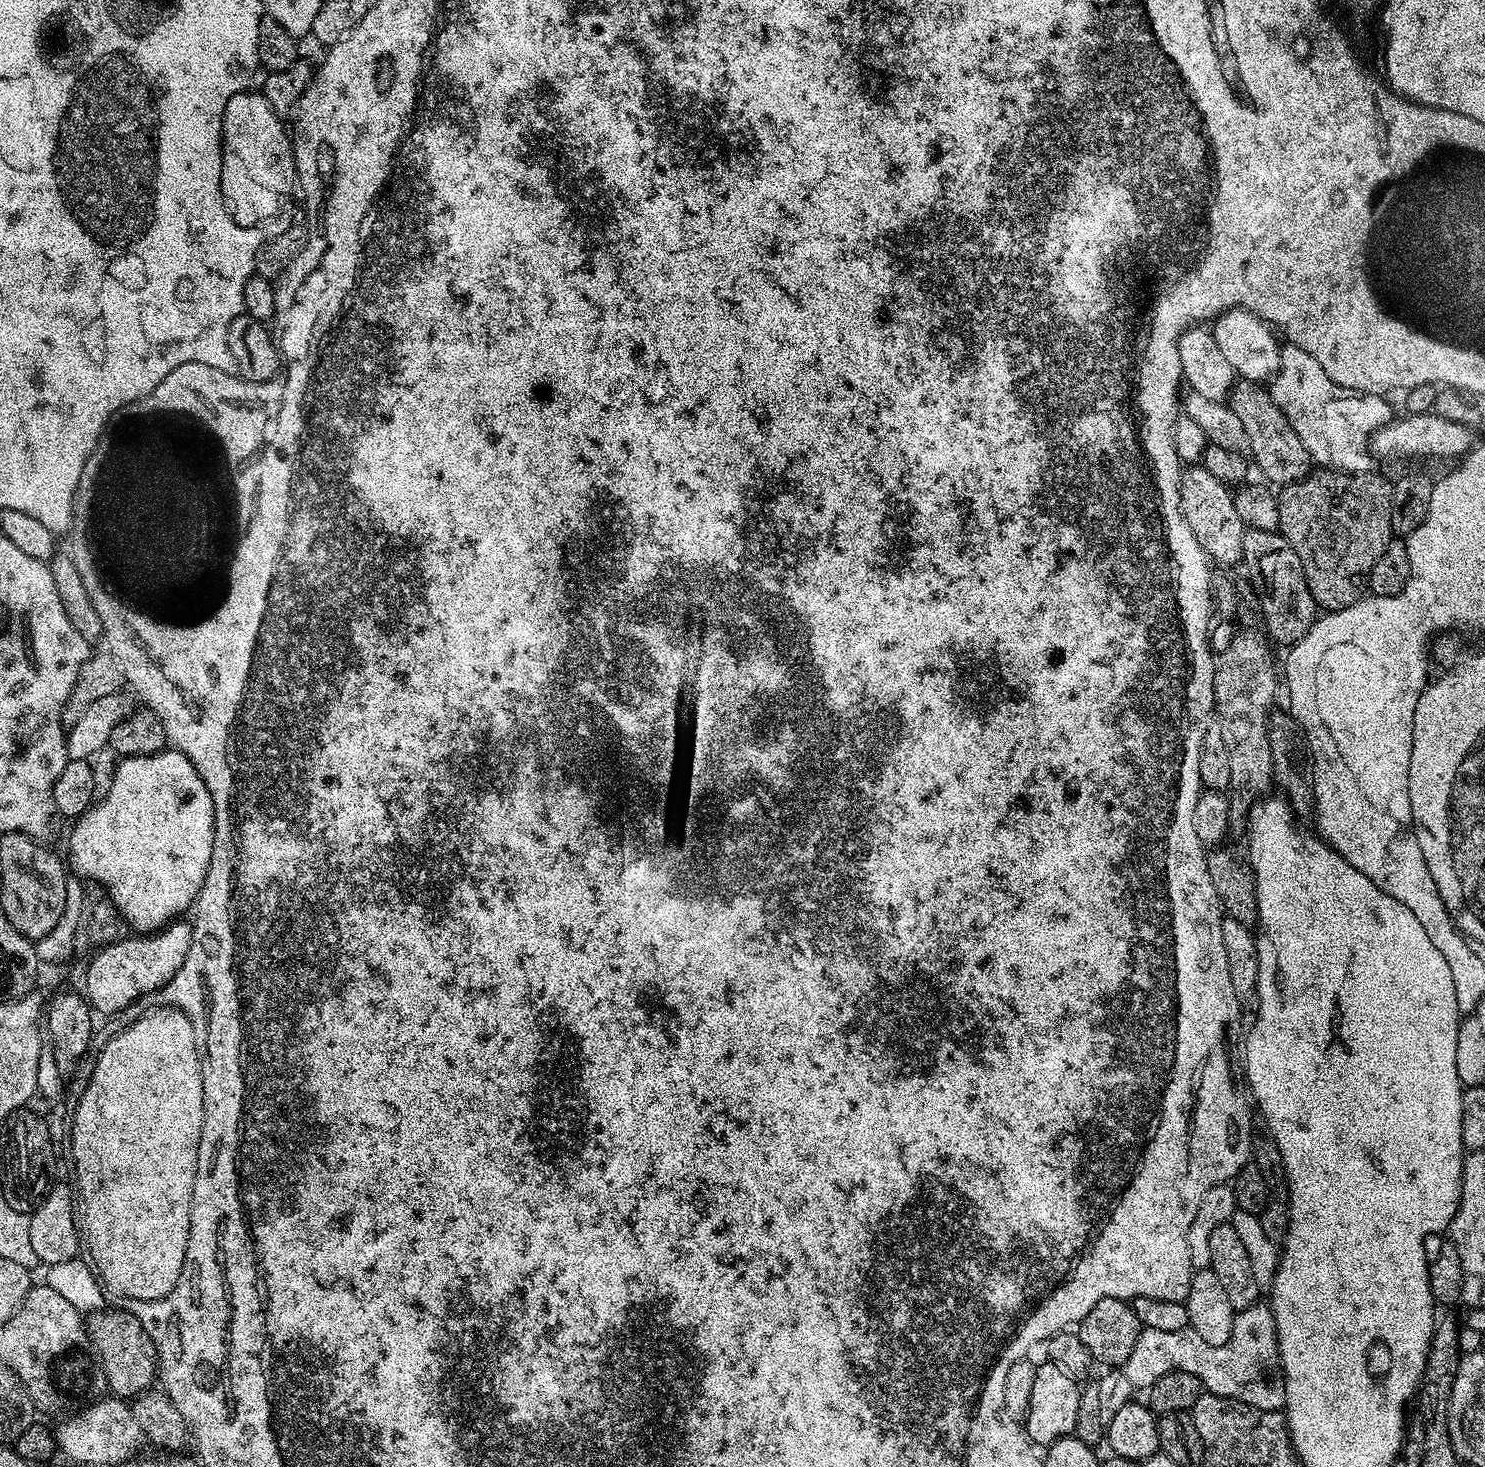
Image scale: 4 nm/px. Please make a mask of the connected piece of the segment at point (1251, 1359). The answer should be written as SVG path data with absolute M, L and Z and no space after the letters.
M1257 1302L1246 1310L1236 1313L1234 1326L1230 1330L1230 1342L1222 1342L1222 1346L1210 1346L1210 1342L1198 1338L1198 1334L1191 1326L1182 1330L1141 1328L1138 1342L1134 1342L1134 1350L1130 1353L1130 1358L1126 1358L1122 1370L1126 1378L1130 1378L1132 1387L1136 1390L1151 1388L1154 1382L1158 1382L1158 1378L1162 1378L1162 1374L1185 1372L1194 1374L1194 1378L1198 1378L1200 1387L1205 1393L1246 1402L1246 1406L1254 1406L1258 1410L1279 1412L1284 1406L1284 1373L1280 1370L1276 1323L1271 1307L1264 1302Z

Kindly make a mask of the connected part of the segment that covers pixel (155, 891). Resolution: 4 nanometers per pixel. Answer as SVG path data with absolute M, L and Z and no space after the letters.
M165 750L149 756L125 756L119 763L108 784L108 793L103 793L73 823L76 825L68 836L66 860L77 877L101 880L121 921L127 927L129 924L133 933L147 934L173 923L193 907L210 866L216 815L206 782L198 778L198 770L180 752Z

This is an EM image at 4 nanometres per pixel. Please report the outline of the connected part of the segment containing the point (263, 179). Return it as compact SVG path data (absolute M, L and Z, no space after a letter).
M245 90L234 94L230 102L226 102L224 121L222 122L222 152L228 154L232 164L224 167L224 177L220 180L220 188L224 192L232 192L236 196L236 204L268 204L268 208L277 208L280 197L288 191L292 178L292 161L288 152L285 137L289 129L284 127L285 121L266 102L259 91Z

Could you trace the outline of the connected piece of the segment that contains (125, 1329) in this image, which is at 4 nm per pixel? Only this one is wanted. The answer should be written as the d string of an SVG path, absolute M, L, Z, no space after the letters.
M105 1306L87 1317L88 1341L98 1361L102 1380L112 1387L111 1395L116 1398L135 1398L153 1387L158 1376L158 1361L154 1342L142 1330L138 1318L123 1307Z

